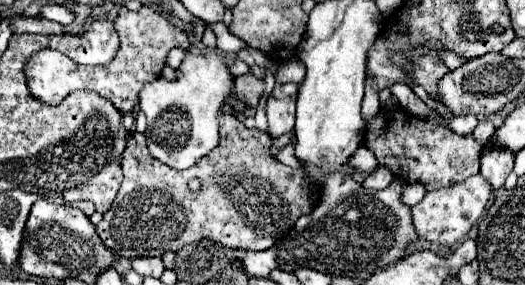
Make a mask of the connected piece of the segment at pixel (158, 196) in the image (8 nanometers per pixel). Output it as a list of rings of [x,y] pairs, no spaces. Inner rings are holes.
[[[230,114],[220,116],[220,144],[206,156],[200,158],[194,168],[176,172],[152,158],[146,136],[140,132],[132,132],[128,136],[128,144],[122,156],[122,170],[124,182],[120,186],[118,196],[114,198],[110,210],[104,214],[104,220],[96,226],[98,236],[102,238],[104,246],[108,246],[114,254],[124,258],[138,258],[138,256],[162,256],[164,252],[178,252],[190,242],[198,242],[202,238],[210,238],[220,242],[228,248],[240,250],[268,250],[280,238],[284,238],[294,222],[314,210],[320,200],[320,194],[312,198],[312,190],[308,188],[306,176],[302,172],[294,172],[290,166],[278,162],[272,154],[272,138],[262,130],[246,128],[238,118]],[[192,178],[200,180],[200,190],[190,192],[188,182]]]

